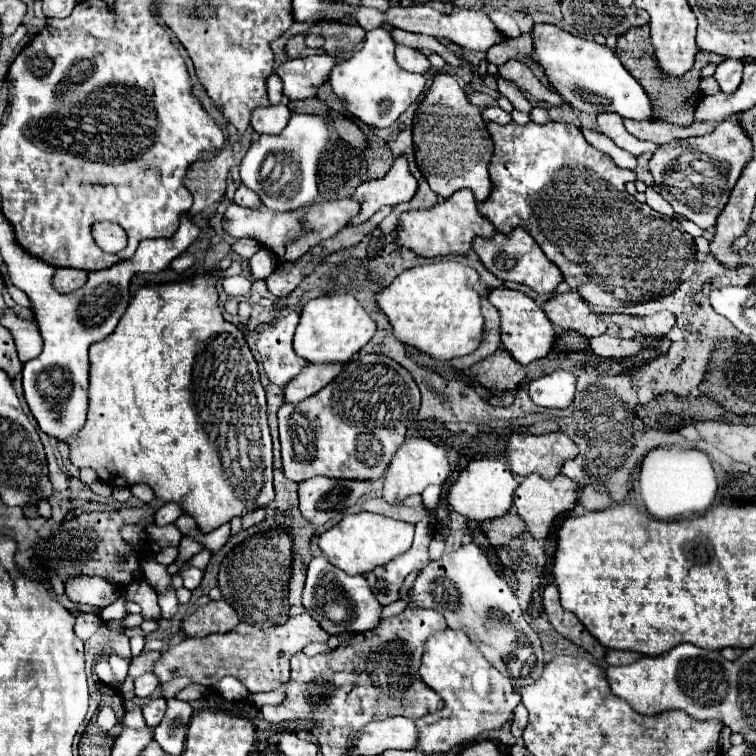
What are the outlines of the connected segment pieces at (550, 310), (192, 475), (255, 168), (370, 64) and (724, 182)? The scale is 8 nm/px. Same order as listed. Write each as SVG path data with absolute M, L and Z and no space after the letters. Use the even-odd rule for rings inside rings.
M555 292L543 304L543 312L553 326L563 330L575 330L585 338L595 336L595 312L577 292Z
M233 264L227 270L219 270L215 274L203 274L195 280L181 280L181 282L169 282L159 286L143 286L135 292L131 298L125 314L121 316L117 328L109 338L95 342L89 348L89 360L91 360L91 372L89 372L89 412L85 426L67 440L69 444L69 460L77 468L93 468L101 482L117 488L129 488L133 484L147 484L155 492L155 498L161 502L175 502L181 506L185 514L189 514L197 528L205 534L211 532L227 522L231 522L235 516L245 516L257 508L267 506L275 500L273 492L273 454L271 454L271 434L267 426L267 406L265 406L265 390L259 382L257 362L241 334L241 330L229 322L223 320L221 310L217 306L217 280L229 278L241 274L241 266L237 264L237 270Z
M293 114L287 128L277 136L261 136L251 144L239 164L241 184L257 192L263 206L273 212L293 212L317 198L319 154L329 142L327 122L313 114Z
M375 28L367 34L363 50L355 52L349 60L337 64L329 74L329 84L337 98L345 102L345 108L367 126L391 126L419 98L425 88L425 76L405 72L397 66L393 48L395 42L391 34L383 28Z
M725 120L715 132L701 138L673 140L663 144L649 160L649 170L659 186L659 194L675 208L677 214L707 230L715 226L717 216L725 208L729 194L739 180L743 168L753 158L753 144L739 130L735 120ZM705 154L705 156L699 156Z

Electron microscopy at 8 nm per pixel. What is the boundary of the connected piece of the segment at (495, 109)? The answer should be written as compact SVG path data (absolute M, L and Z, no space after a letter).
M491 106L491 108L483 108L481 110L481 116L485 122L497 122L501 126L509 124L511 122L511 114L507 114L505 110L501 110L499 106Z

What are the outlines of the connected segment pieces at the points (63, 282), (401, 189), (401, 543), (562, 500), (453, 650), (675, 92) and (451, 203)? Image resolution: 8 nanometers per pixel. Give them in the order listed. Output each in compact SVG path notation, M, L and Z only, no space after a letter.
M57 268L51 282L57 292L69 294L87 282L87 272L85 270L71 270L71 268Z
M403 156L395 158L391 170L381 180L369 180L361 184L351 196L359 202L361 210L357 216L349 220L349 224L361 224L369 220L383 206L397 206L401 202L409 202L417 190L417 180L411 176L407 168L407 160Z
M357 512L345 516L337 526L321 534L319 548L333 566L345 570L347 574L365 574L375 566L383 566L395 556L407 552L413 544L413 532L415 526L409 522L399 522L371 512Z
M531 474L531 476L525 476L521 480L519 488L515 490L513 504L517 508L519 518L525 522L529 534L539 540L539 538L547 538L551 522L555 520L555 516L559 516L563 512L571 512L575 508L575 502L579 498L579 490L581 490L579 484L573 482L573 480L569 480L563 474L557 474L553 480L543 480L541 476Z
M445 628L427 638L419 674L423 682L445 700L441 710L425 714L415 722L417 750L423 754L449 752L457 744L473 742L485 730L501 728L511 718L513 708L521 702L521 696L513 690L511 682L493 668L469 636L459 630Z
M649 26L629 28L625 34L621 34L617 38L617 56L619 56L621 64L627 68L627 72L631 76L635 76L635 80L647 92L647 96L651 100L651 106L653 106L653 120L667 120L667 122L679 124L679 126L689 126L693 122L695 106L701 100L701 90L699 90L699 72L701 72L701 68L705 68L709 62L718 64L723 61L723 57L715 53L699 52L697 60L695 60L695 66L693 66L693 70L689 70L687 76L667 78L655 62L655 50L651 46Z
M457 190L445 202L435 204L433 208L403 212L399 216L395 244L413 250L417 256L435 258L449 254L467 254L475 236L491 238L495 236L495 228L479 214L475 196L469 194L469 190Z

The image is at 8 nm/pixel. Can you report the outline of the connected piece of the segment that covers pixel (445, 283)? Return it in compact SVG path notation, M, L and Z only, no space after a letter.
M435 260L399 274L385 290L375 296L385 312L393 336L435 360L451 360L477 350L483 340L481 300L475 290L479 276L471 266L455 260Z

